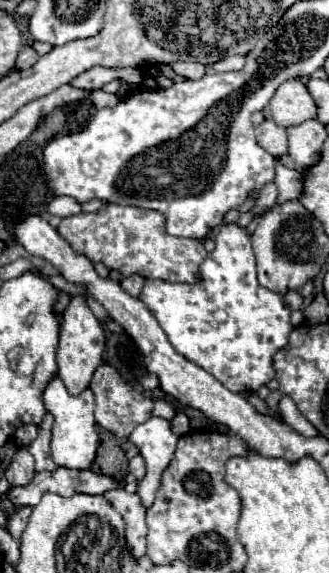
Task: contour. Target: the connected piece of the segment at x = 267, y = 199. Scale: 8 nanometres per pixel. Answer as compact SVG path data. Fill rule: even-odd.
M274 182L267 183L262 187L258 201L256 201L256 205L252 207L252 212L256 213L262 213L264 209L272 209L274 206L277 205L277 187ZM268 191L268 193L267 193Z

